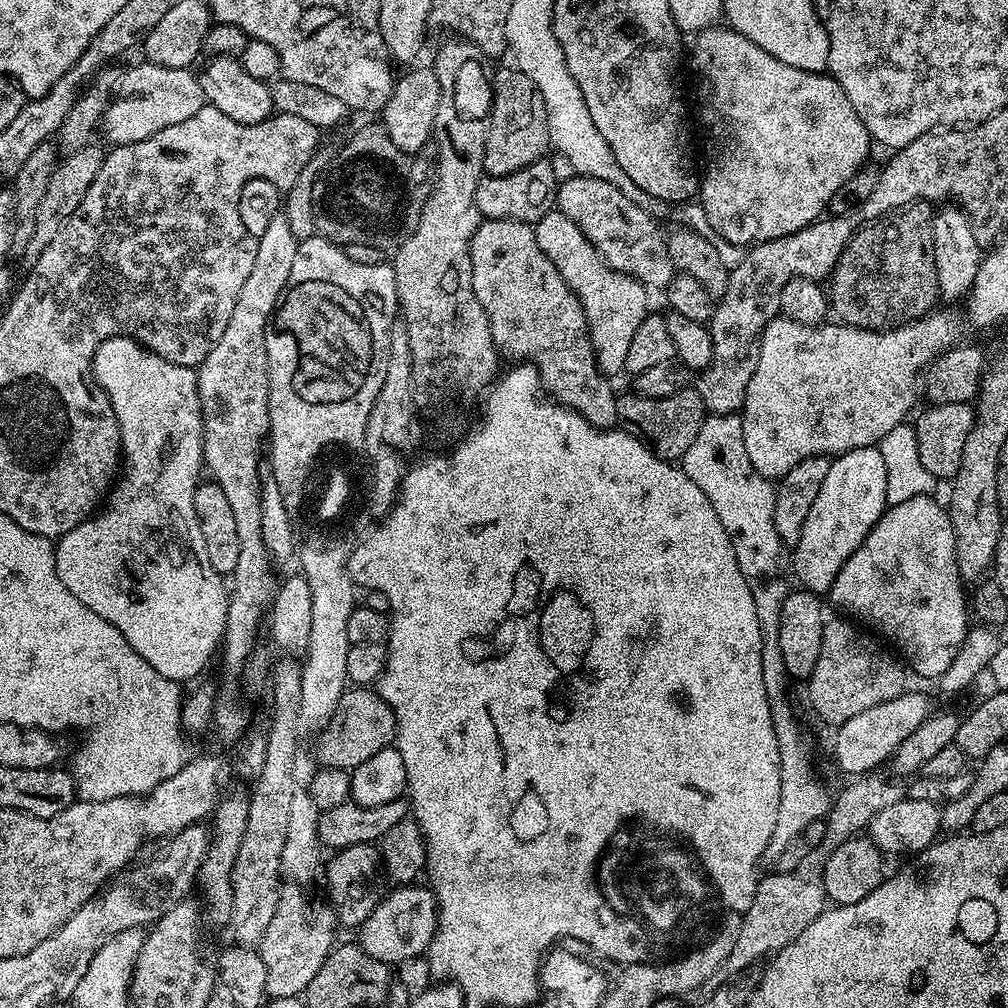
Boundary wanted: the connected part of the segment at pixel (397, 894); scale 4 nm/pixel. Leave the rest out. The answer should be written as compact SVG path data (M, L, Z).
M396 886L392 893L385 895L377 908L366 918L366 922L358 929L358 943L361 948L370 954L370 958L378 958L378 962L395 966L404 964L407 960L412 960L415 956L423 957L427 953L430 942L436 933L436 895L427 886Z

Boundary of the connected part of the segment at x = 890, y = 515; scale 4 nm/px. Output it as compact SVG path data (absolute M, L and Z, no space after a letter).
M931 495L910 498L910 502L898 502L885 510L870 534L866 534L862 546L858 546L842 570L838 570L838 578L834 578L832 583L830 599L842 611L849 612L844 614L853 621L861 625L869 624L864 626L873 633L881 632L906 664L908 659L909 669L912 667L918 675L935 681L944 673L946 666L954 662L954 654L958 654L966 638L970 627L970 604L966 592L964 596L966 584L960 577L958 558L955 556L956 539L952 519L948 517L947 507L941 501L939 504L932 499Z

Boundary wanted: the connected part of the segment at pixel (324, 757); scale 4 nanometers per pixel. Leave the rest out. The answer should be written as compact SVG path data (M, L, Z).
M352 686L340 696L338 706L324 728L315 737L314 756L323 767L347 768L362 766L366 758L389 747L396 738L396 719L392 708L381 698L379 691L368 686Z

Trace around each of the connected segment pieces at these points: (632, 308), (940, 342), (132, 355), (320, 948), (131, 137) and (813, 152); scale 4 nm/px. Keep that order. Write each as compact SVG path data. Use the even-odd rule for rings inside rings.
M559 210L546 213L541 220L536 221L534 227L538 246L542 246L542 254L546 254L546 258L550 258L550 262L554 262L554 266L562 274L566 286L570 286L570 290L582 302L584 313L588 319L588 329L592 335L592 349L596 355L596 365L608 378L615 377L615 372L623 373L626 353L630 350L630 341L634 339L634 334L637 332L642 318L646 318L650 314L649 289L637 282L633 276L627 276L611 268L598 254L598 250L594 250L594 246L588 241L586 234L582 234L580 227L574 222L570 222L570 218L566 218L566 214L562 214Z
M933 310L929 312L923 320L915 320L909 324L902 325L901 328L887 328L885 332L871 332L865 328L849 328L847 326L841 326L836 322L825 322L819 326L813 326L810 324L799 324L798 322L794 322L787 318L777 318L770 321L770 323L764 327L764 333L761 334L759 339L760 349L758 350L758 366L754 366L754 378L750 378L750 386L746 386L746 398L744 399L744 407L742 409L742 434L744 435L744 441L746 442L746 454L750 454L750 462L754 462L754 470L758 470L758 474L762 474L769 478L782 478L790 470L794 470L794 466L798 466L798 462L802 462L811 456L827 456L829 458L835 458L839 456L840 453L849 452L855 448L870 448L879 445L880 440L886 438L886 434L890 434L890 430L894 430L894 426L905 423L905 421L909 419L908 411L910 411L916 404L916 392L918 396L918 385L921 383L922 373L927 369L928 365L931 364L932 361L944 355L949 348L953 347L955 340L952 339L955 338L956 331L960 328L960 320L954 313L940 311L941 310Z
M115 336L98 346L98 350L92 359L92 371L94 378L100 383L100 389L110 398L114 414L118 418L120 427L120 447L122 449L122 471L115 481L114 487L107 493L106 503L95 514L82 521L74 530L70 530L65 536L55 541L56 569L58 578L62 578L62 586L82 602L98 618L106 618L117 630L130 642L130 646L139 656L146 658L158 674L177 682L192 680L208 663L217 655L221 647L226 626L229 589L226 587L225 577L217 574L210 566L210 558L206 558L206 542L202 538L202 530L198 526L198 514L194 514L194 490L201 483L200 468L205 467L204 462L204 420L200 416L200 395L196 389L197 369L178 366L174 362L166 362L158 354L149 352L143 344L129 336Z
M281 883L278 910L274 910L274 919L270 926L266 926L266 934L262 934L258 945L262 962L266 962L266 990L274 1000L303 994L310 986L310 978L318 974L322 962L326 962L334 947L332 931L338 928L335 915L325 910L320 917L312 916L312 908L304 892L301 885Z
M139 63L121 75L115 93L102 113L102 136L104 132L109 145L142 142L158 134L158 130L166 130L166 126L175 126L177 122L186 122L186 118L194 118L194 114L205 106L200 77L195 71Z
M713 26L705 28L703 32L695 33L696 45L692 48L692 64L696 67L697 78L700 79L700 120L708 127L708 152L712 155L708 169L702 172L698 189L698 203L706 210L706 218L717 236L726 238L731 244L751 246L789 236L802 230L807 224L813 224L814 221L821 219L831 205L834 193L842 190L842 186L846 182L850 182L850 178L854 178L854 174L865 167L867 160L864 159L868 156L870 137L864 121L854 110L850 98L846 98L842 86L838 86L838 82L831 74L798 70L798 66L786 66L786 62L778 62L778 58L774 58L774 54L766 54L766 50L762 50L762 46L743 37L733 28L720 27Z

